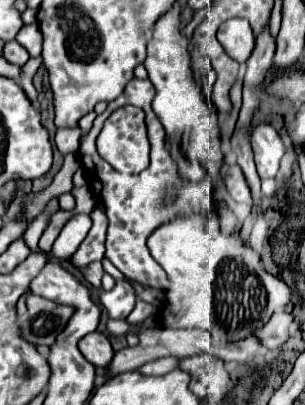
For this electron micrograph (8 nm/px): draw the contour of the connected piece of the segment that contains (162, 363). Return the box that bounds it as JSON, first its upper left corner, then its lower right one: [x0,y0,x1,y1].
[139,356,179,374]

